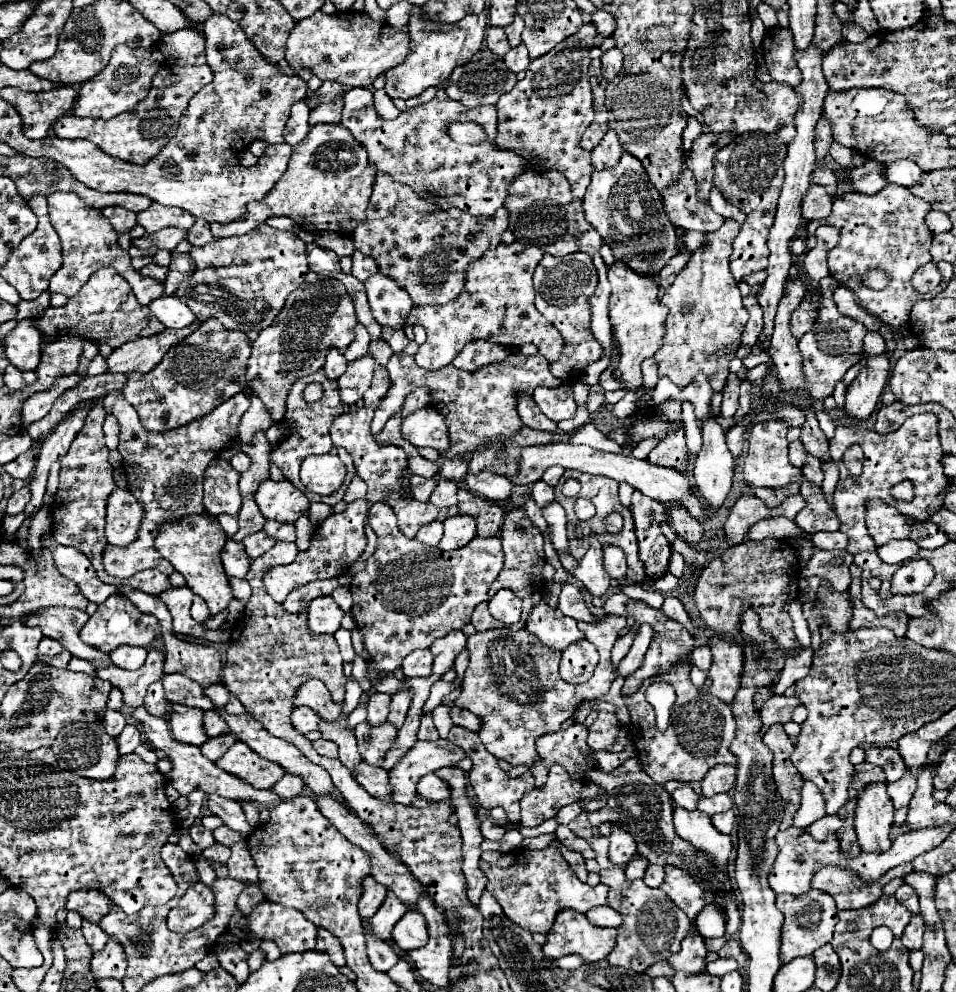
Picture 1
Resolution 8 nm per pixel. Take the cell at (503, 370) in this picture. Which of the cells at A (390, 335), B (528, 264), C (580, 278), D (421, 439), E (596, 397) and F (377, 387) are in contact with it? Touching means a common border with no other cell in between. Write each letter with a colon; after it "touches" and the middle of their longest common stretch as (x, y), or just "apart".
A: touches (401, 350)
B: touches (425, 368)
C: touches (553, 374)
D: touches (445, 423)
E: apart
F: touches (390, 383)

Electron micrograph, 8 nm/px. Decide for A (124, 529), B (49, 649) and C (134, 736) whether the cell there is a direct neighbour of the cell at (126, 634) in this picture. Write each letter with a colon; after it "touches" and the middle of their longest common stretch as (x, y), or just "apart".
A: apart
B: apart
C: apart

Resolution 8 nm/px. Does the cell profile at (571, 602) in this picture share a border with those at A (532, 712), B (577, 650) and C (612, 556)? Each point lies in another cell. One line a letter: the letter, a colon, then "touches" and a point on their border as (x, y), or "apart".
A: touches (587, 622)
B: apart
C: apart

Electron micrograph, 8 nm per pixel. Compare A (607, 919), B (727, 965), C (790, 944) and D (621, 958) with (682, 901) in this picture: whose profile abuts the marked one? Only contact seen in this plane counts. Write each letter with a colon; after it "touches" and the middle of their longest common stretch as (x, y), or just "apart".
A: apart
B: apart
C: apart
D: touches (675, 904)

